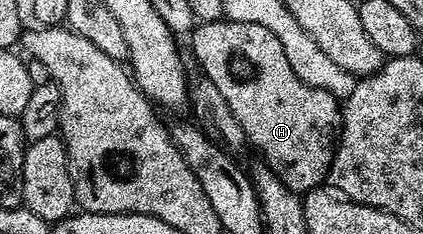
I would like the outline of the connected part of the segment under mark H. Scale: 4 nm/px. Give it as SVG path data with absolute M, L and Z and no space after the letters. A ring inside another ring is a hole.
M223 18L211 24L198 24L189 40L202 67L201 75L224 94L224 102L228 102L228 110L236 114L236 122L240 122L249 147L262 155L259 156L261 163L274 171L294 193L305 194L319 187L329 177L330 164L334 161L336 137L340 132L339 97L296 78L292 66L288 66L288 54L284 54L284 46L280 46L280 38L276 38L272 30L264 30L264 26Z

